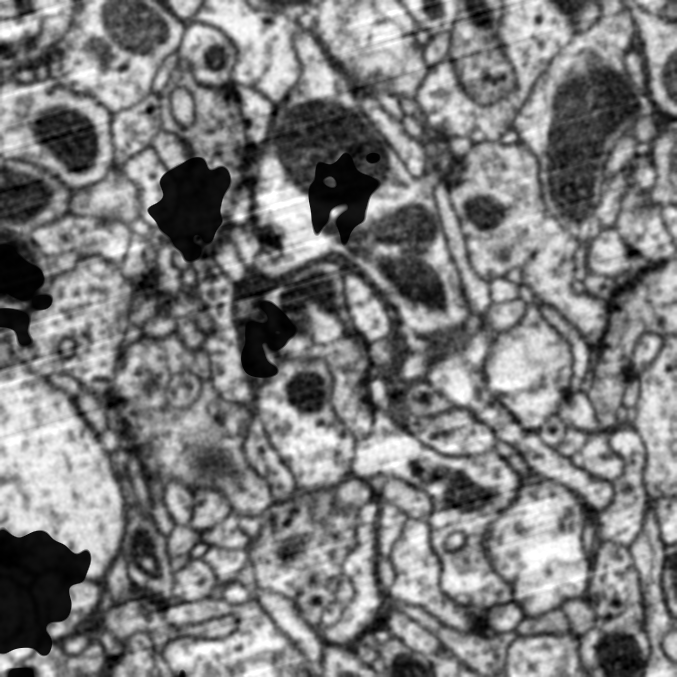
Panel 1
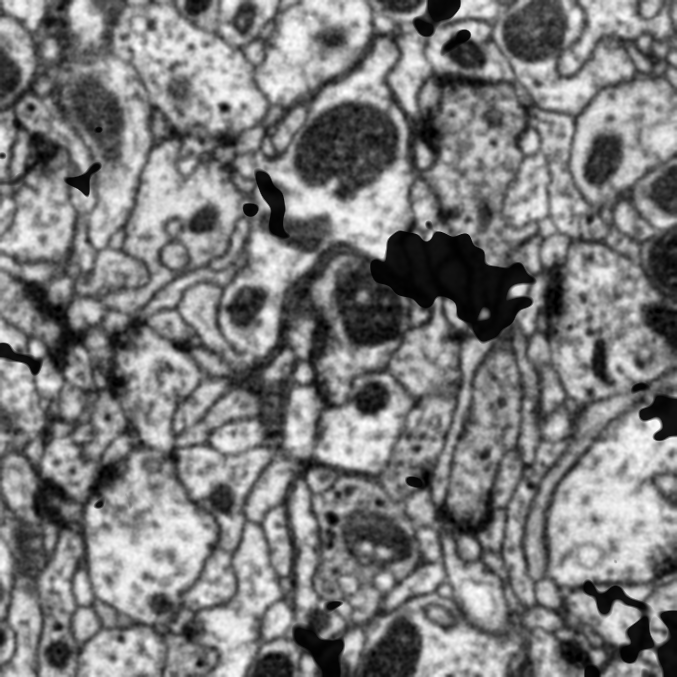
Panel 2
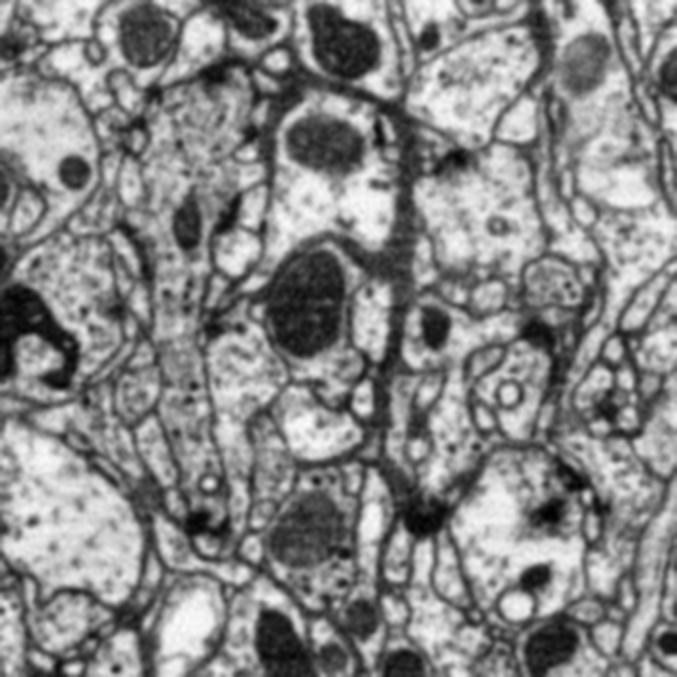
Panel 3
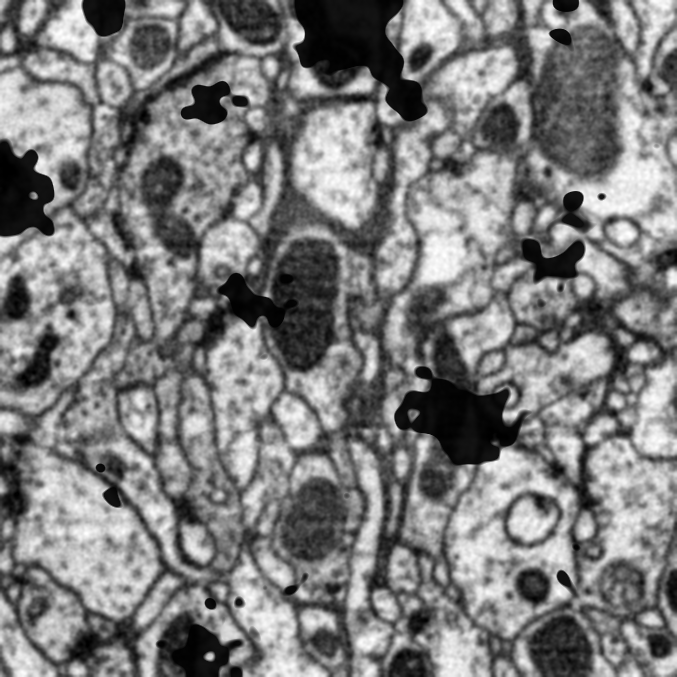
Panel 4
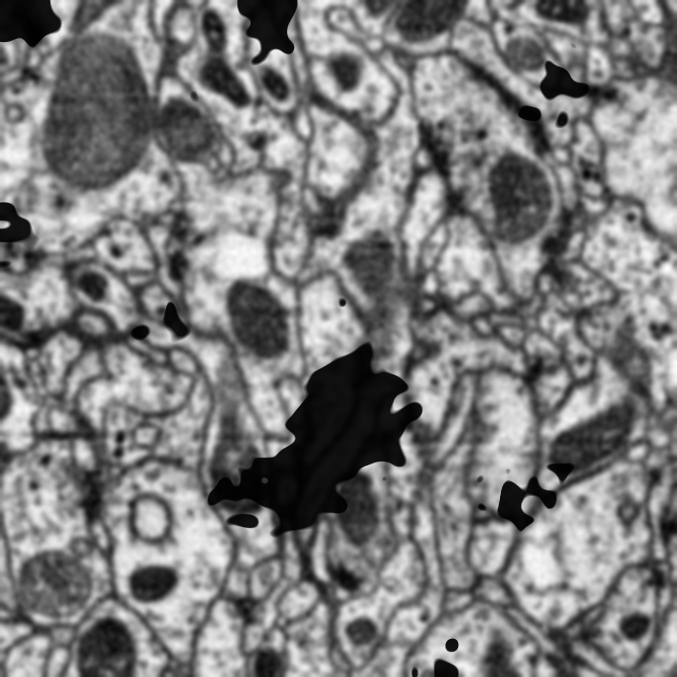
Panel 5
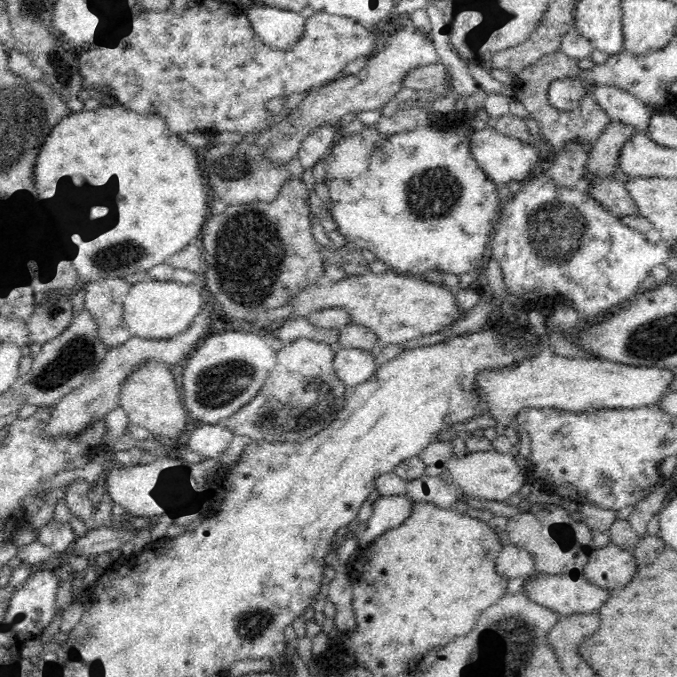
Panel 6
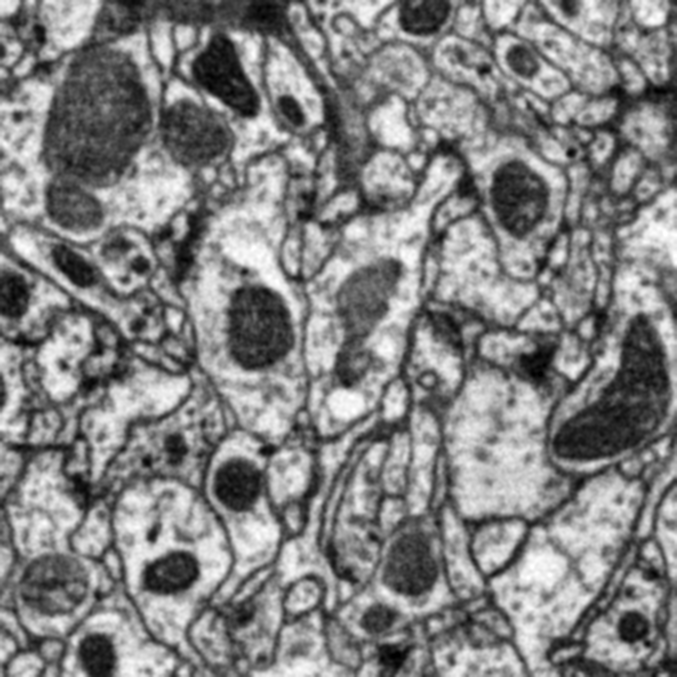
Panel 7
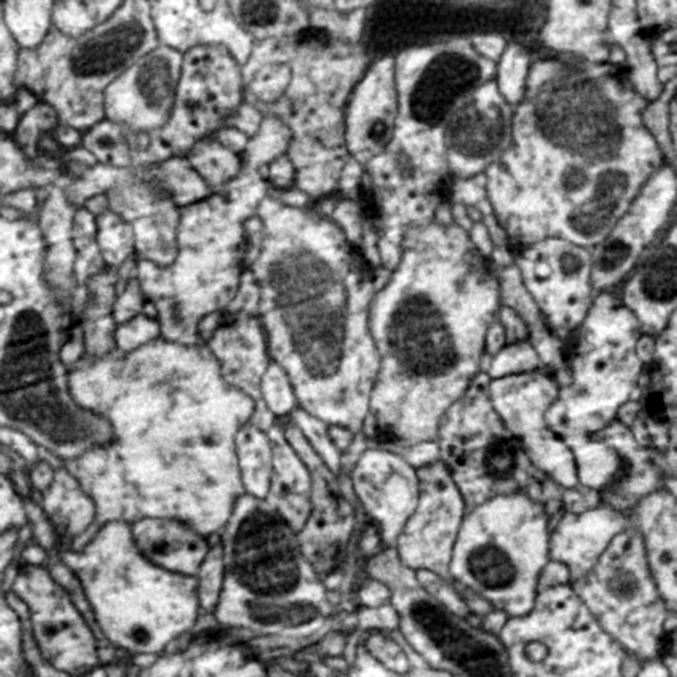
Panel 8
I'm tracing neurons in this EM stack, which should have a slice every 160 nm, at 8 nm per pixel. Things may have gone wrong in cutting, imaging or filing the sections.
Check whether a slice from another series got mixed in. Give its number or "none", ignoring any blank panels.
6

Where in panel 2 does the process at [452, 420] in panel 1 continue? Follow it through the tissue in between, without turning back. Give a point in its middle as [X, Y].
[240, 436]

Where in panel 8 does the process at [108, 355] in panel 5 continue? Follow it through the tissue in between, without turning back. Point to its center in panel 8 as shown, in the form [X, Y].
[520, 401]

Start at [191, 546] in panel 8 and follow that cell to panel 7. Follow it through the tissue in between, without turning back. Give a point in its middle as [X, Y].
[496, 542]

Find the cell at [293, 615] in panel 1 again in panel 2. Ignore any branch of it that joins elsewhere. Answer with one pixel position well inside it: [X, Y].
[431, 575]

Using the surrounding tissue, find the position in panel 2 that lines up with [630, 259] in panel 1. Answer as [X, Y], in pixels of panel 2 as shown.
[46, 259]

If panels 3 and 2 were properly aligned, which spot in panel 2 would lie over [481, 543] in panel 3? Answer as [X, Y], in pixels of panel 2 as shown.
[195, 543]

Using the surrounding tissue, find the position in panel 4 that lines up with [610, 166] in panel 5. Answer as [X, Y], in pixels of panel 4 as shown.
[66, 166]

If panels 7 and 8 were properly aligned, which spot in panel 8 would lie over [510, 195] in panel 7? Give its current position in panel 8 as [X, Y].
[166, 195]

